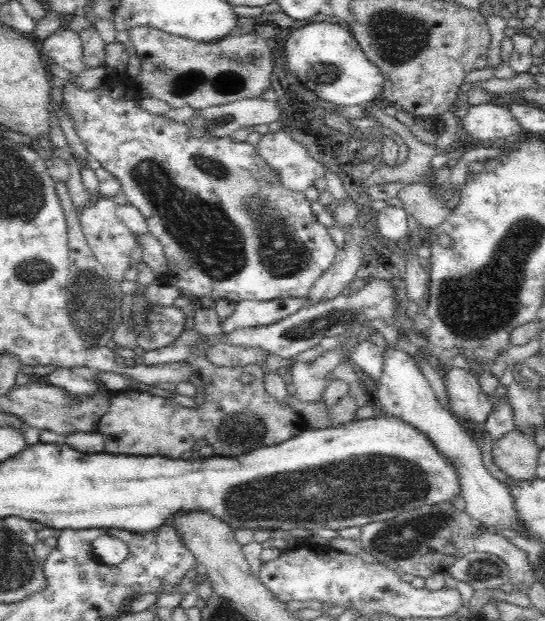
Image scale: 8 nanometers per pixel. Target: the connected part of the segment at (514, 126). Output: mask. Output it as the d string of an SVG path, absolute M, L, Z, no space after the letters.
M492 103L469 106L463 118L463 128L474 140L503 140L510 134L518 134L522 125L512 116L510 109Z

